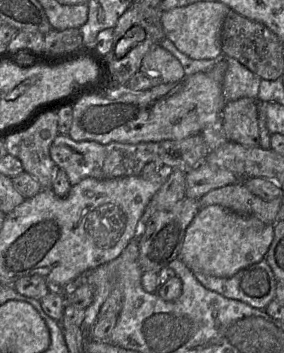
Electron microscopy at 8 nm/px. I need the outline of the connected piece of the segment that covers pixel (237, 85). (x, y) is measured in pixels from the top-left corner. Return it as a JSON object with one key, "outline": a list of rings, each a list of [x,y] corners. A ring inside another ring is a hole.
{"outline":[[[222,55],[227,69],[222,83],[222,94],[226,102],[248,97],[257,100],[261,78],[238,60]]]}

